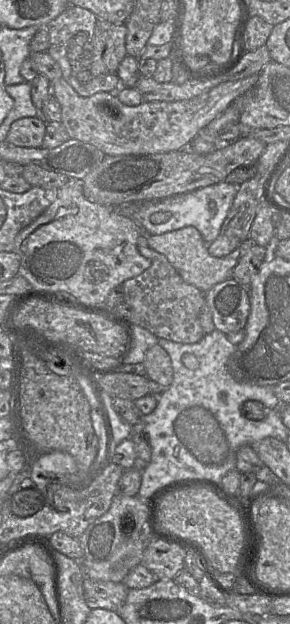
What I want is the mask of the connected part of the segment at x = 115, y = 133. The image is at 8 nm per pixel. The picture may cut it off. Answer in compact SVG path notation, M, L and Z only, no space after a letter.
M258 75L222 83L207 92L187 100L142 102L136 106L122 104L111 92L100 92L82 97L63 79L52 82L52 95L61 106L61 122L70 139L90 143L105 155L155 154L187 148L197 133L219 116L237 97L246 95L256 84Z

